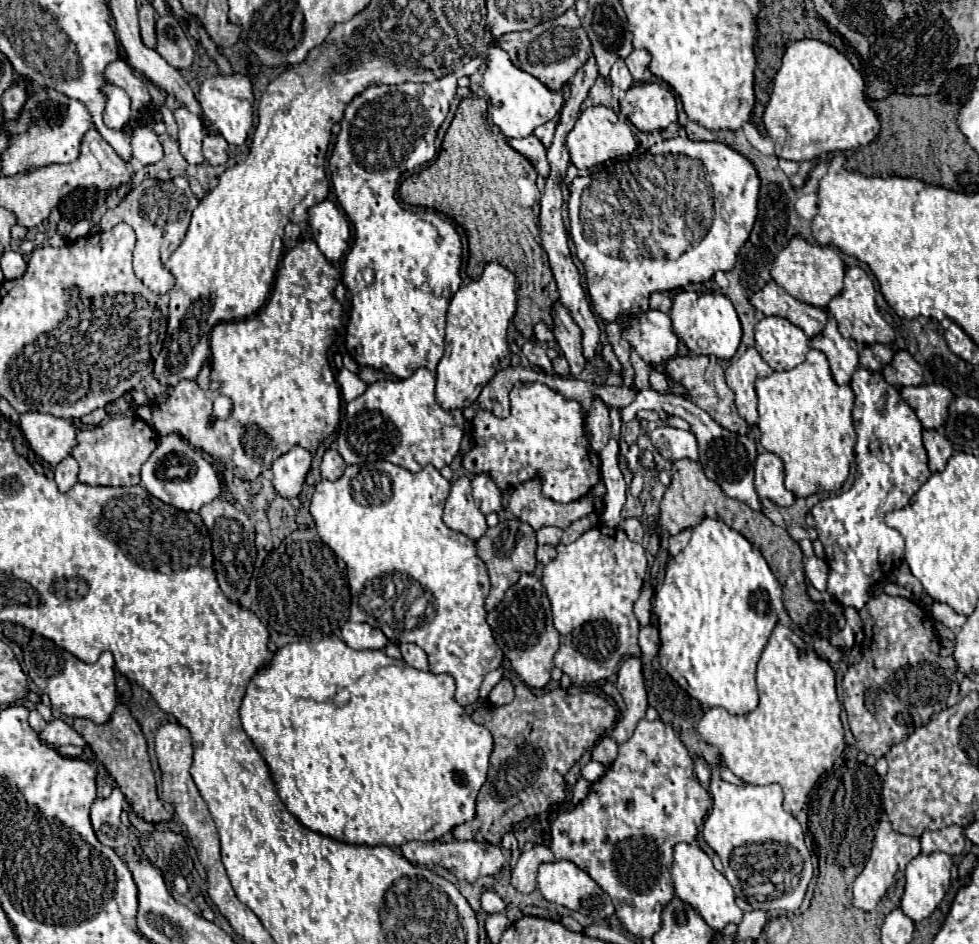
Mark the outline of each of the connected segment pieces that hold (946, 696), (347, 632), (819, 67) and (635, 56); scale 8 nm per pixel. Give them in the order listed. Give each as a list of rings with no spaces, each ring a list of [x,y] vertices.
[[[879,594],[859,614],[865,632],[863,658],[859,664],[849,666],[843,678],[843,706],[859,750],[881,758],[895,740],[893,730],[897,730],[901,742],[935,714],[959,702],[957,666],[953,658],[941,658],[933,620],[913,600]]]
[[[347,622],[341,628],[341,638],[347,646],[355,648],[355,650],[381,650],[387,644],[387,638],[381,630],[361,622]]]
[[[799,40],[787,46],[783,64],[775,74],[773,92],[765,106],[763,124],[775,142],[775,154],[783,160],[811,160],[821,152],[843,152],[869,144],[879,132],[879,118],[865,102],[865,82],[851,62],[833,46],[819,40]]]
[[[633,50],[627,58],[625,58],[625,64],[633,76],[633,80],[641,82],[645,80],[645,72],[649,68],[649,62],[651,62],[651,56],[647,50]]]

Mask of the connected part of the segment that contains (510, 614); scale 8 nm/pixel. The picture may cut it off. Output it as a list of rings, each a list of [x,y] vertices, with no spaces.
[[[523,574],[519,578],[517,584],[513,584],[505,598],[499,602],[497,608],[493,608],[491,612],[487,612],[487,624],[491,626],[493,638],[497,642],[497,646],[503,650],[503,654],[509,658],[511,668],[521,676],[521,680],[529,686],[529,688],[543,688],[549,682],[549,674],[553,670],[553,656],[559,648],[559,632],[553,628],[553,618],[551,618],[551,606],[549,606],[549,598],[545,594],[543,584],[539,582],[539,578],[535,578],[533,574]]]

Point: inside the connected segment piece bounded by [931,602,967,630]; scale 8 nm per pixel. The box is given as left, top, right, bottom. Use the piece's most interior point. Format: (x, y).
(946, 615)

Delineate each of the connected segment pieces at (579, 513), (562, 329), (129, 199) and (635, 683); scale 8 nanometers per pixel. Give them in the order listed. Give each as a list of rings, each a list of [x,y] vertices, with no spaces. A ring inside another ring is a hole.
[[[531,478],[529,482],[517,484],[509,492],[509,510],[523,522],[531,524],[535,530],[543,526],[559,526],[567,528],[571,522],[587,516],[593,510],[593,496],[603,498],[605,486],[599,482],[589,496],[569,502],[569,504],[559,504],[549,498],[545,498],[541,492],[541,480]]]
[[[555,302],[553,306],[553,322],[555,322],[553,336],[557,340],[561,354],[569,362],[571,376],[579,376],[587,364],[587,360],[583,358],[583,350],[581,350],[581,330],[573,322],[573,318],[569,316],[567,308],[561,302]]]
[[[173,178],[167,182],[143,180],[139,186],[133,186],[133,190],[113,210],[107,210],[101,222],[91,228],[91,232],[95,234],[99,230],[109,230],[119,222],[129,224],[137,234],[137,246],[133,252],[135,276],[155,294],[167,294],[173,288],[175,278],[171,272],[165,270],[165,262],[183,242],[191,220],[191,212],[197,208],[197,204],[199,200],[193,196],[185,178]]]
[[[639,656],[625,658],[617,674],[617,688],[625,700],[625,712],[615,724],[611,736],[617,740],[617,744],[623,744],[633,734],[637,722],[645,718],[647,710],[647,692],[645,692],[645,680]]]

